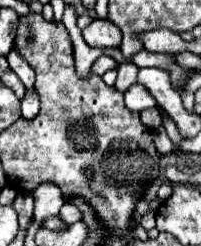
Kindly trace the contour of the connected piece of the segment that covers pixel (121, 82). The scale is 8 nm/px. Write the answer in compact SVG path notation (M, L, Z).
M121 64L117 70L119 70L119 76L117 76L115 88L119 88L121 92L125 92L137 80L137 66L133 66L133 64Z

